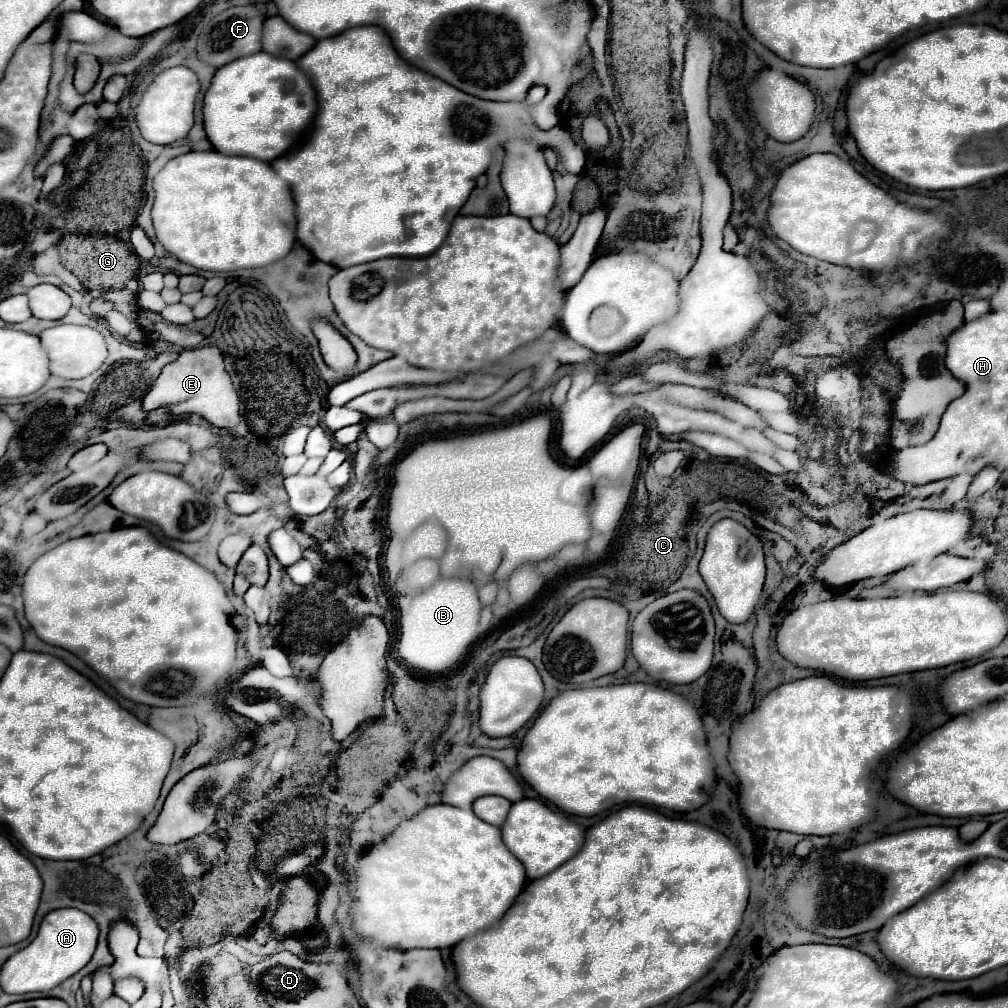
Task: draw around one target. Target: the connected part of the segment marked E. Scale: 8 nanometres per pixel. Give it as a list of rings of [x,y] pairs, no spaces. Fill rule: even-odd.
[[[198,347],[198,349],[184,349],[176,361],[168,363],[160,377],[152,383],[152,389],[142,401],[146,411],[168,407],[174,415],[190,415],[198,413],[206,421],[216,427],[234,429],[240,421],[240,395],[232,383],[230,373],[224,365],[224,355],[218,347]]]

